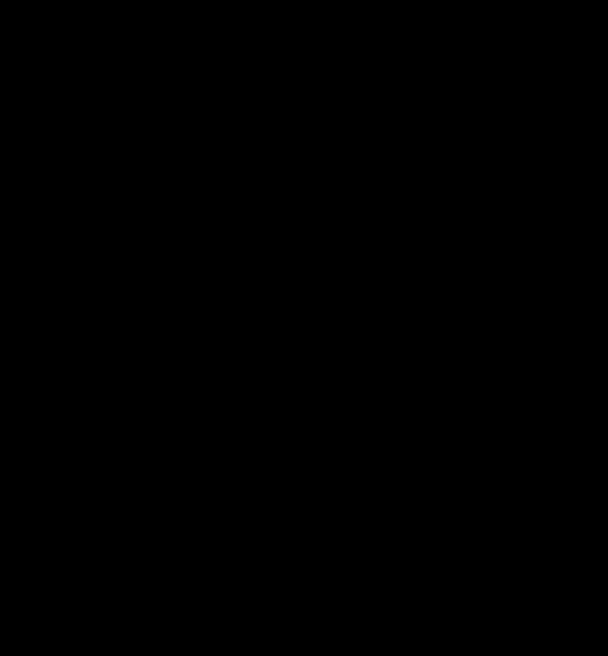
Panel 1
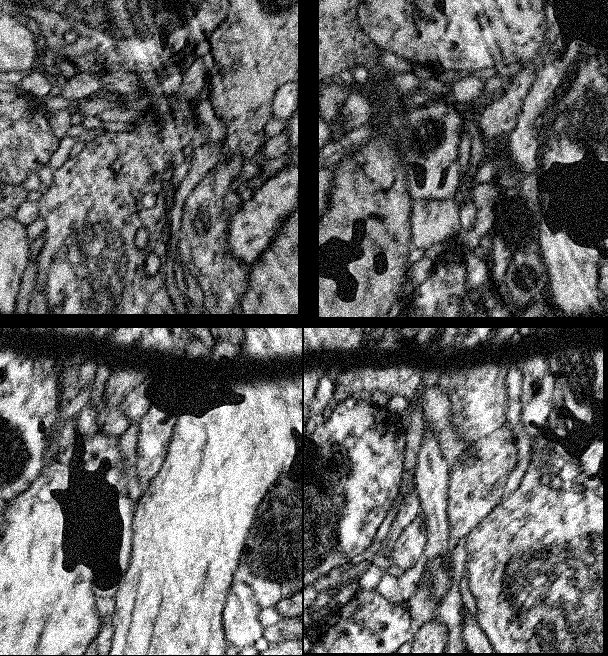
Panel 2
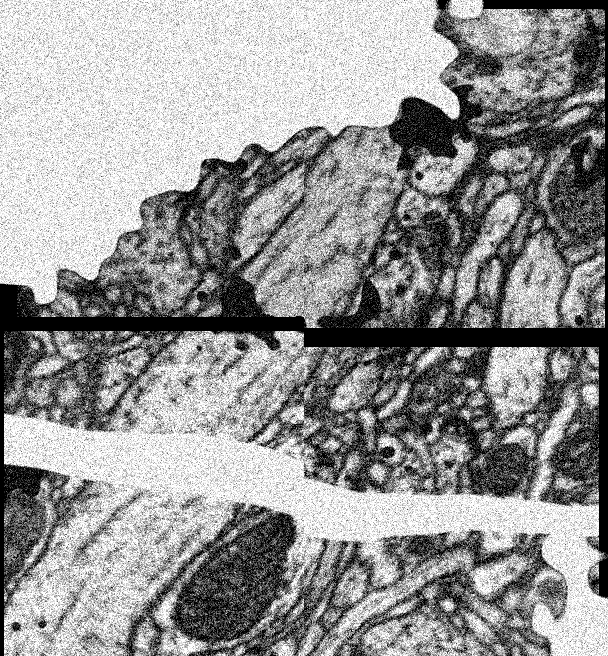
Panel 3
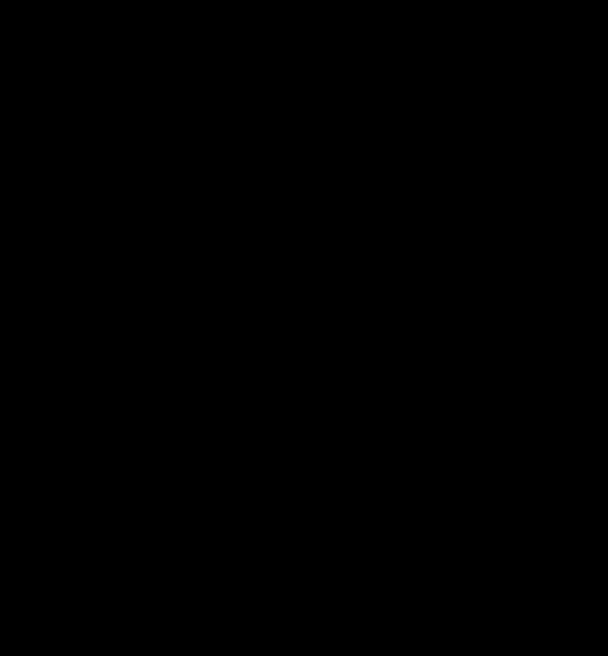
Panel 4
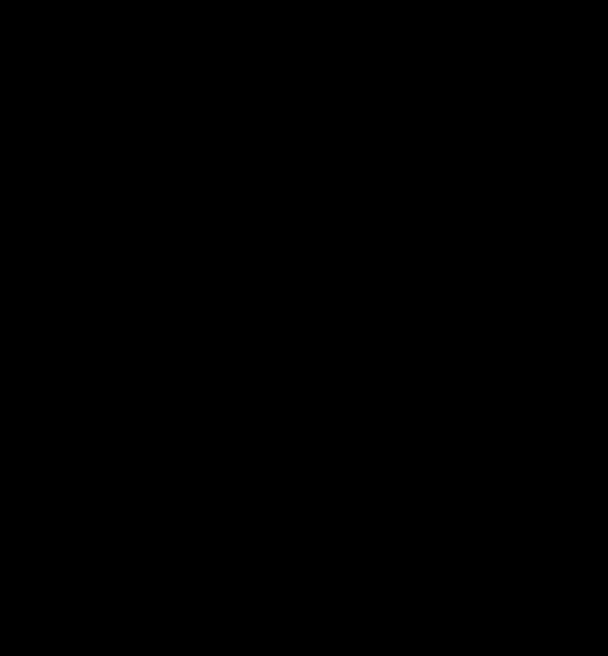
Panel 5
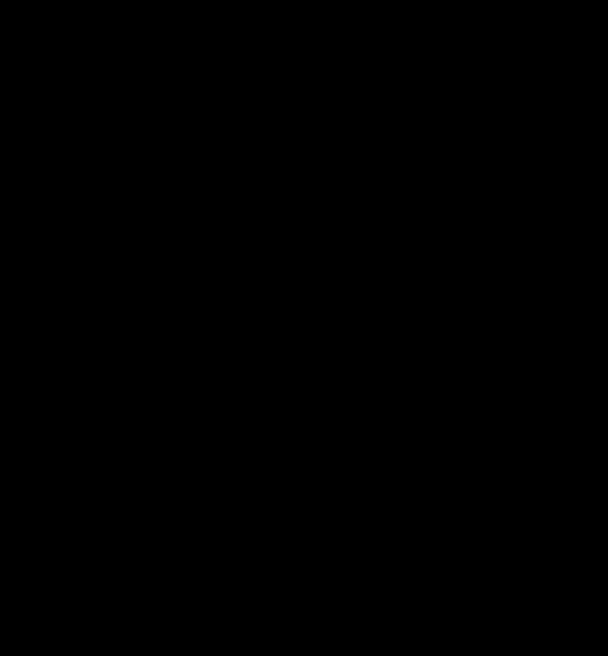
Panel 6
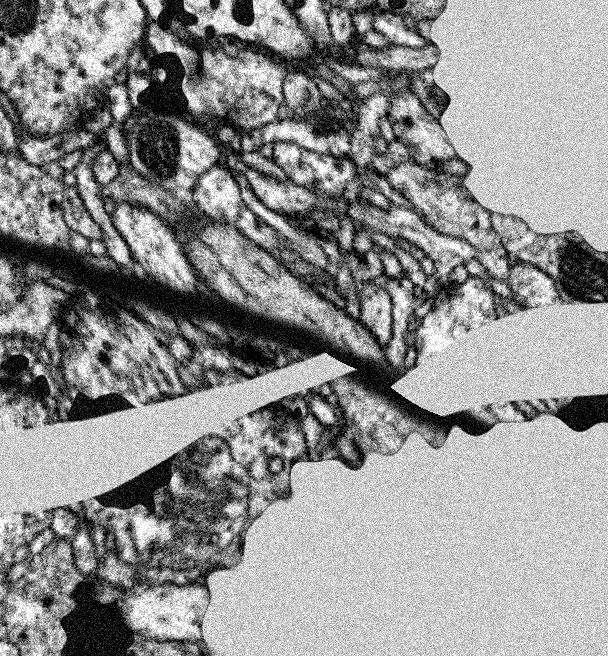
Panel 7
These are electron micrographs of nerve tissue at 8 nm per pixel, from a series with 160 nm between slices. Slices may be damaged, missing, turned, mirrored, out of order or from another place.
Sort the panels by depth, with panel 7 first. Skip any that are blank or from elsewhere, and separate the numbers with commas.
7, 2, 3

